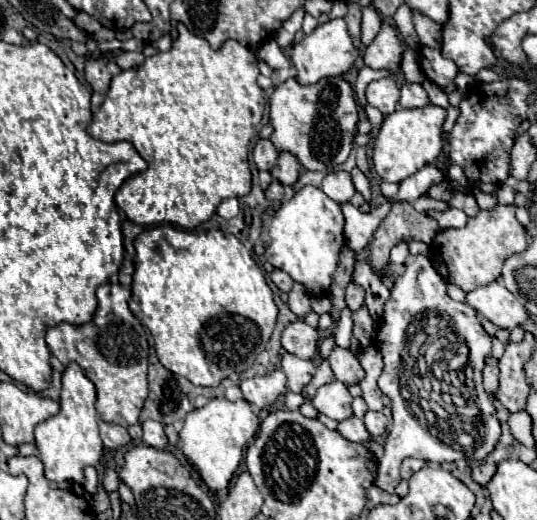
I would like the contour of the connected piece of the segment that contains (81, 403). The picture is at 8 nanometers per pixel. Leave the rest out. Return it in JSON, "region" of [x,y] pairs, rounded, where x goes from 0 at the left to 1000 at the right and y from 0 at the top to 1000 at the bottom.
{"region":[[[128,698],[114,725],[114,767],[110,794],[84,806],[65,821],[65,856],[73,863],[73,883],[84,894],[84,917],[91,925],[136,925],[155,929],[155,898],[184,894],[192,879],[192,852],[181,825],[177,794],[177,744],[158,729],[143,698]]]}

